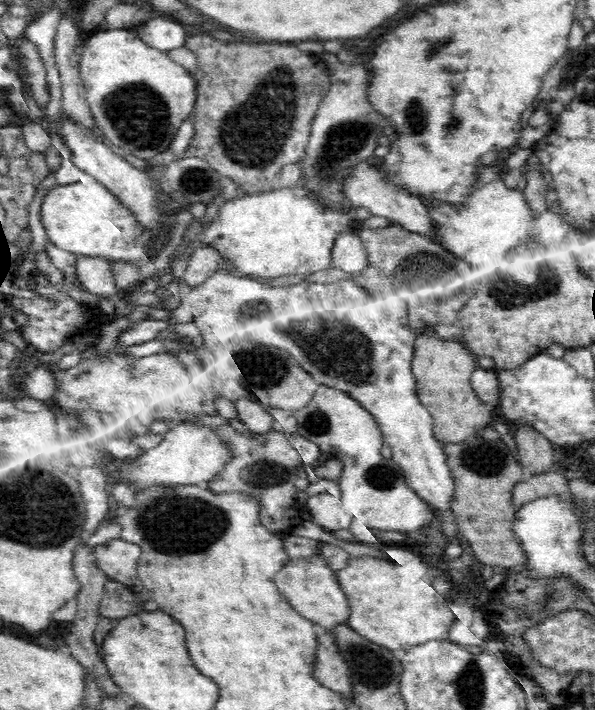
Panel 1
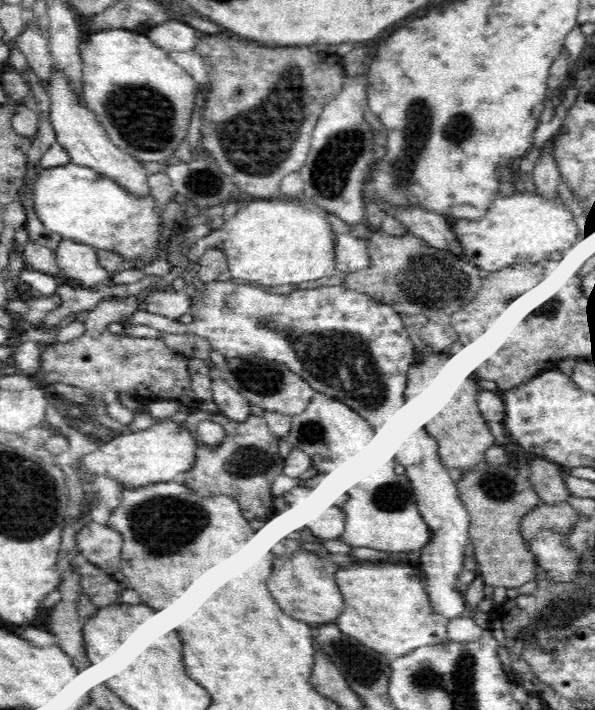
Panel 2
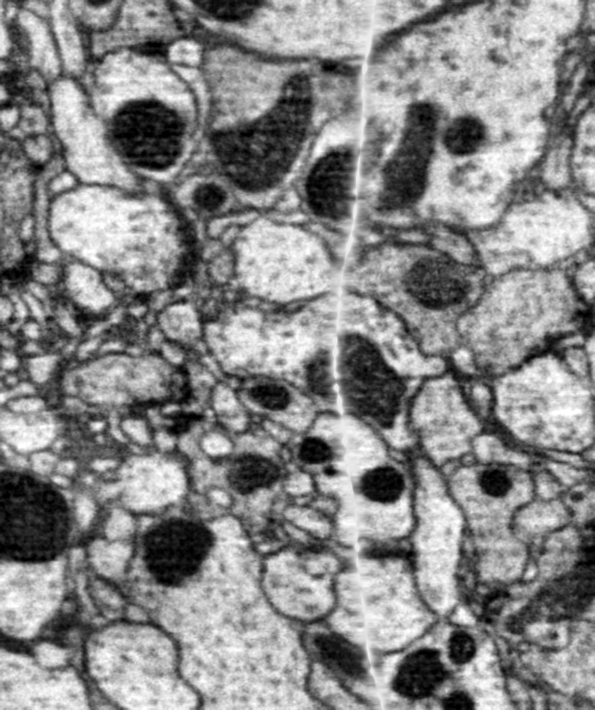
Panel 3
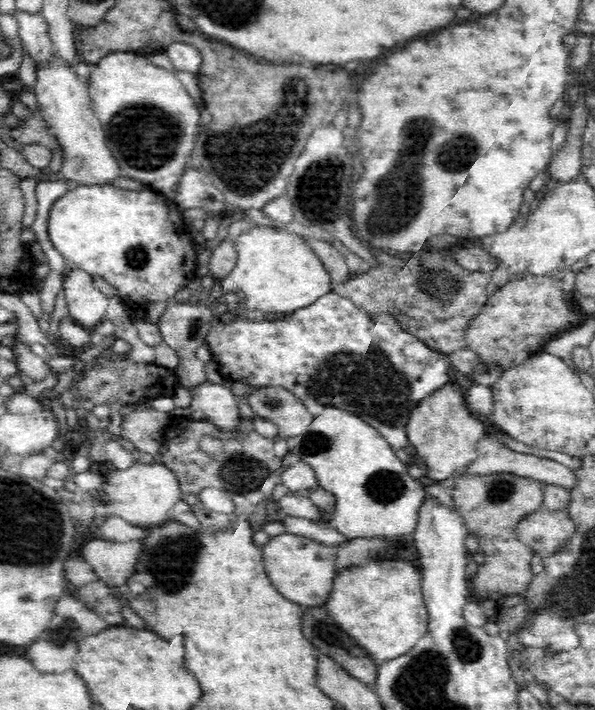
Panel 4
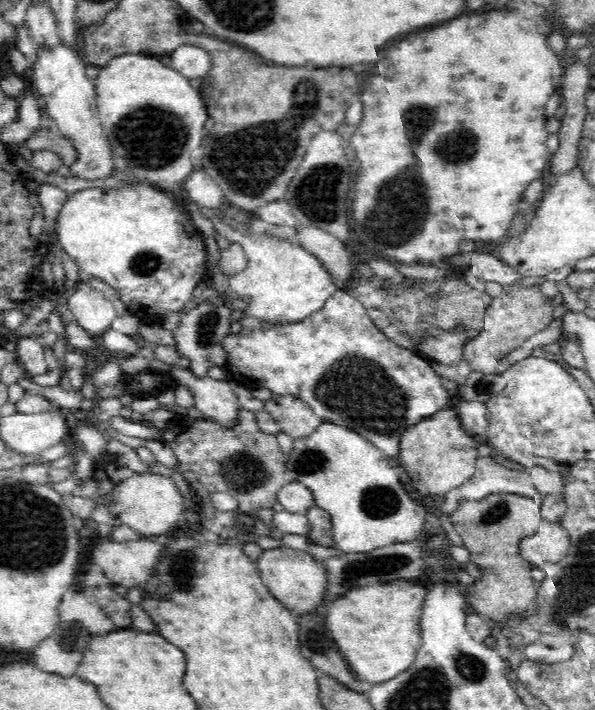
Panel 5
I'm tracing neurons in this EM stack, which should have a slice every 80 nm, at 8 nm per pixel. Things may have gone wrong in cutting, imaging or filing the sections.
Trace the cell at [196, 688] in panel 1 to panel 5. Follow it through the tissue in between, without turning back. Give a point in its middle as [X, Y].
[140, 675]

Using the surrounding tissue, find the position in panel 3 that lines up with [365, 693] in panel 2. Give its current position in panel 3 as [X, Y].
[361, 693]

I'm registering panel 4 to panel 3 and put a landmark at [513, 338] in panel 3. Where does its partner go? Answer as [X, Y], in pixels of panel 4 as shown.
[517, 337]

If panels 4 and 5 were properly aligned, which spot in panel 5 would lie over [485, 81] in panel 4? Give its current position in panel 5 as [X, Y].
[487, 68]

